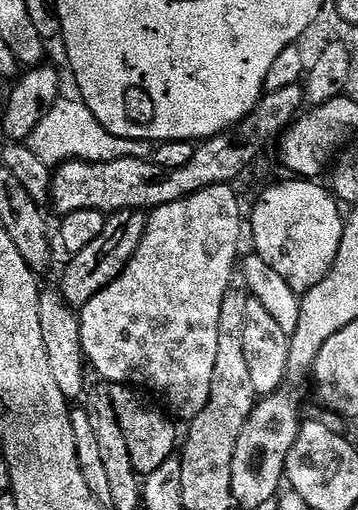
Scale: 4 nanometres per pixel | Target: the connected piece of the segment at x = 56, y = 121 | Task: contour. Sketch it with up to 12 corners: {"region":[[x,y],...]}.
{"region":[[59,101],[32,131],[43,163],[148,159],[147,139],[106,130],[87,103]]}

